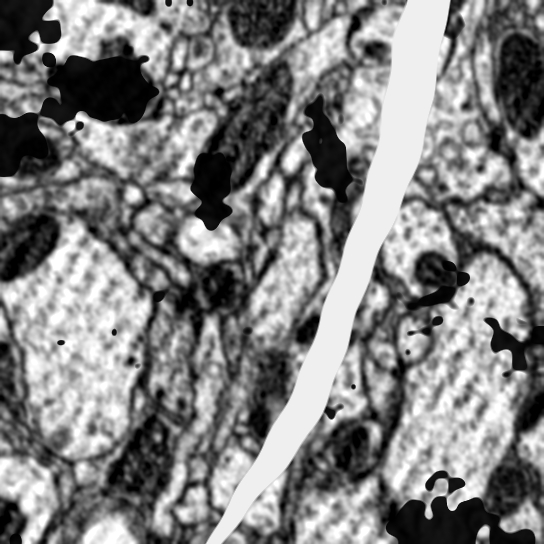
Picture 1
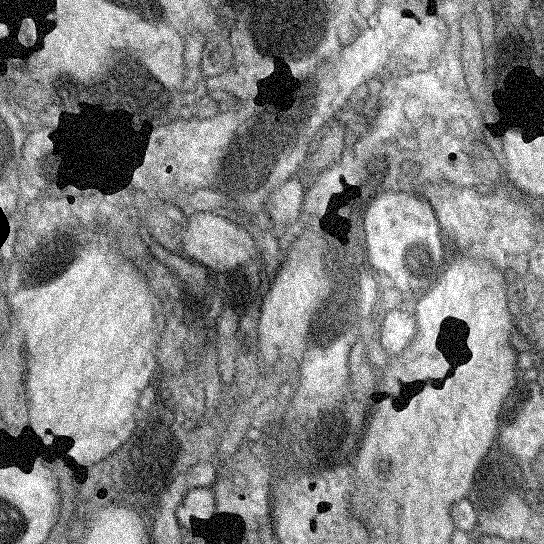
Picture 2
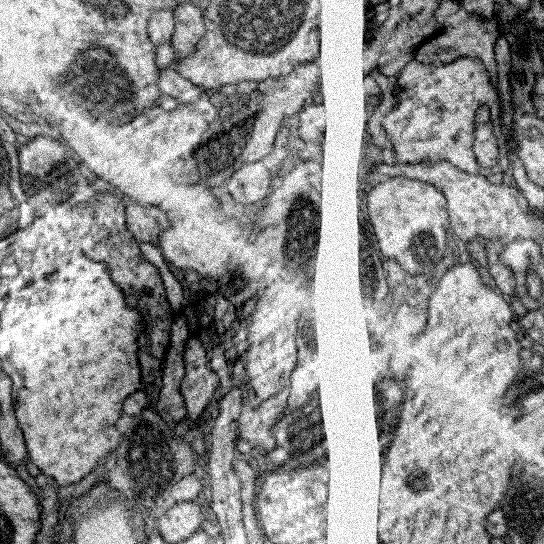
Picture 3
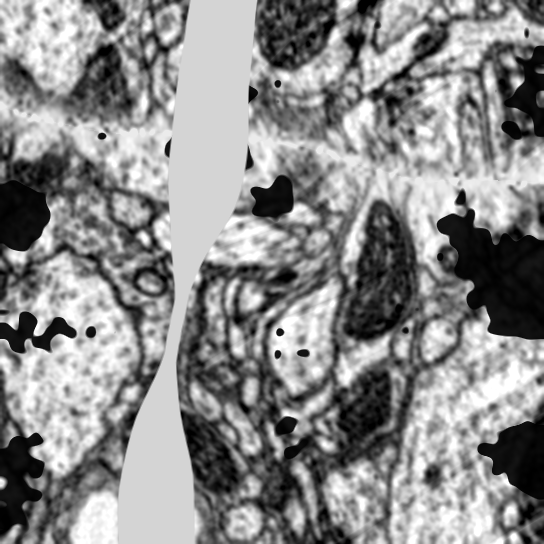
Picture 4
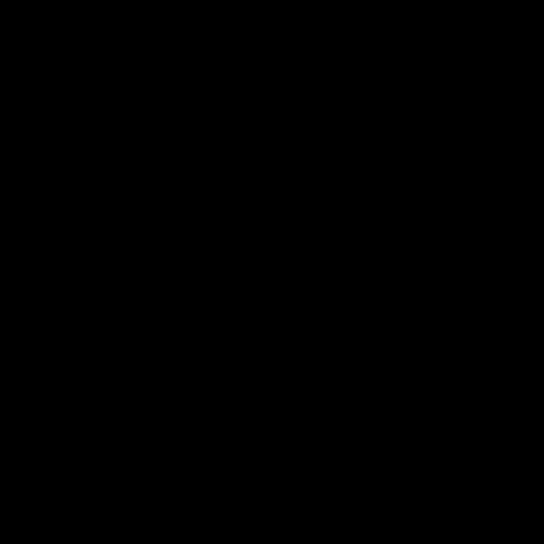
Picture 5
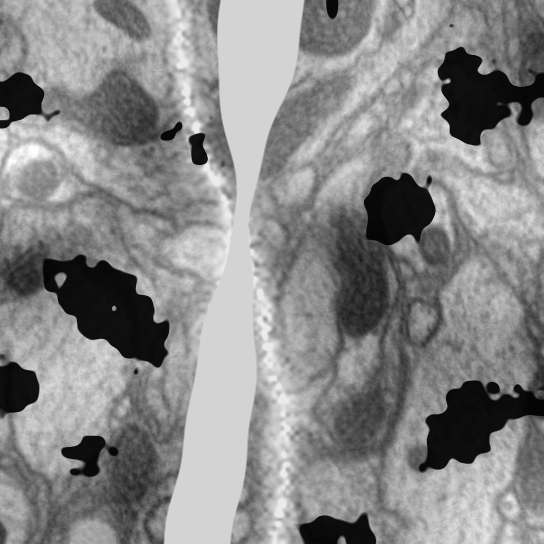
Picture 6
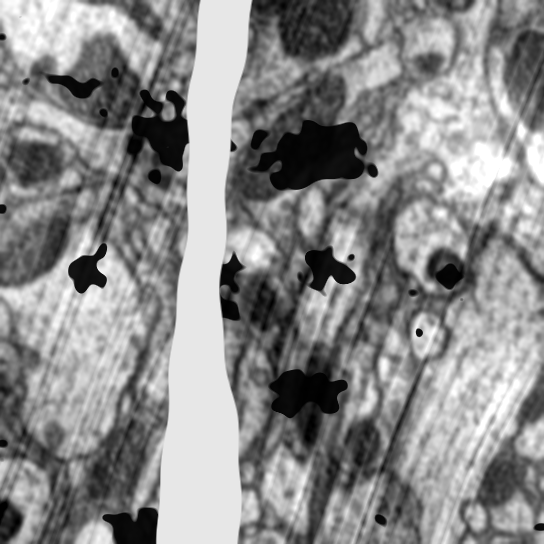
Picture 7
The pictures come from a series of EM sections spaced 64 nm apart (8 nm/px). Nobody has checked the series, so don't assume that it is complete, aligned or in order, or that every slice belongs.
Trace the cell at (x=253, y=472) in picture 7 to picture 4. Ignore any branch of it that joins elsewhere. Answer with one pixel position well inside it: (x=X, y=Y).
(x=252, y=488)

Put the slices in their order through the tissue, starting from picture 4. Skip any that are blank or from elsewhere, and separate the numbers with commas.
4, 3, 6, 2, 1, 7

